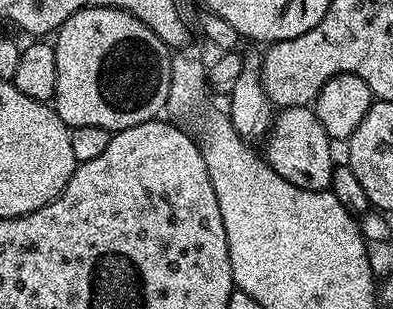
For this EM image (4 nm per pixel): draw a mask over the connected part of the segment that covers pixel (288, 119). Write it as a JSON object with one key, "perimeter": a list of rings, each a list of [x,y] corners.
{"perimeter":[[[311,107],[285,108],[277,111],[274,116],[274,127],[264,146],[262,152],[268,165],[278,174],[282,174],[286,182],[294,182],[294,186],[302,186],[302,190],[322,192],[331,189],[334,142],[326,134],[322,122],[318,122]]]}

